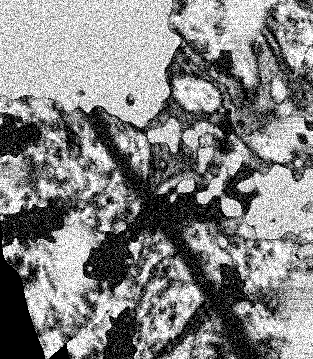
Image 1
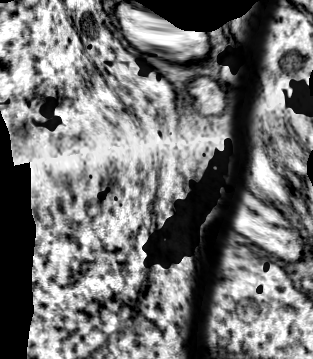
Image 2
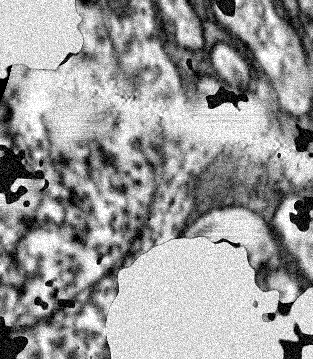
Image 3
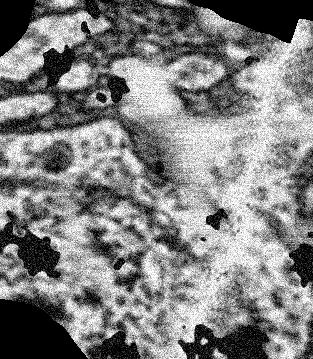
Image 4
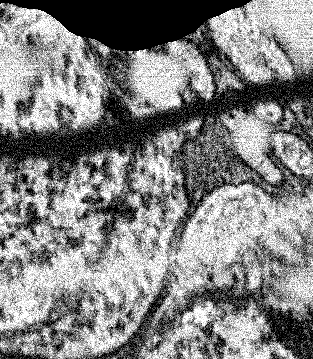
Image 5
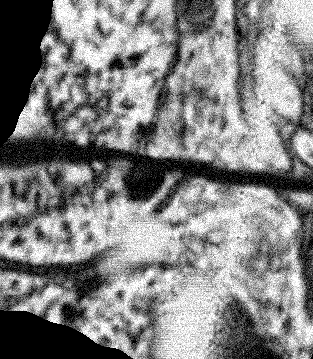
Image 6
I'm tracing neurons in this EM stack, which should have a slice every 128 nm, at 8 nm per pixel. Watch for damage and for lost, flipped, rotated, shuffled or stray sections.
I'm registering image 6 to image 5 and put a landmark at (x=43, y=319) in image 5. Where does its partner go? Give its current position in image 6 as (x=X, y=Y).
(x=2, y=223)

